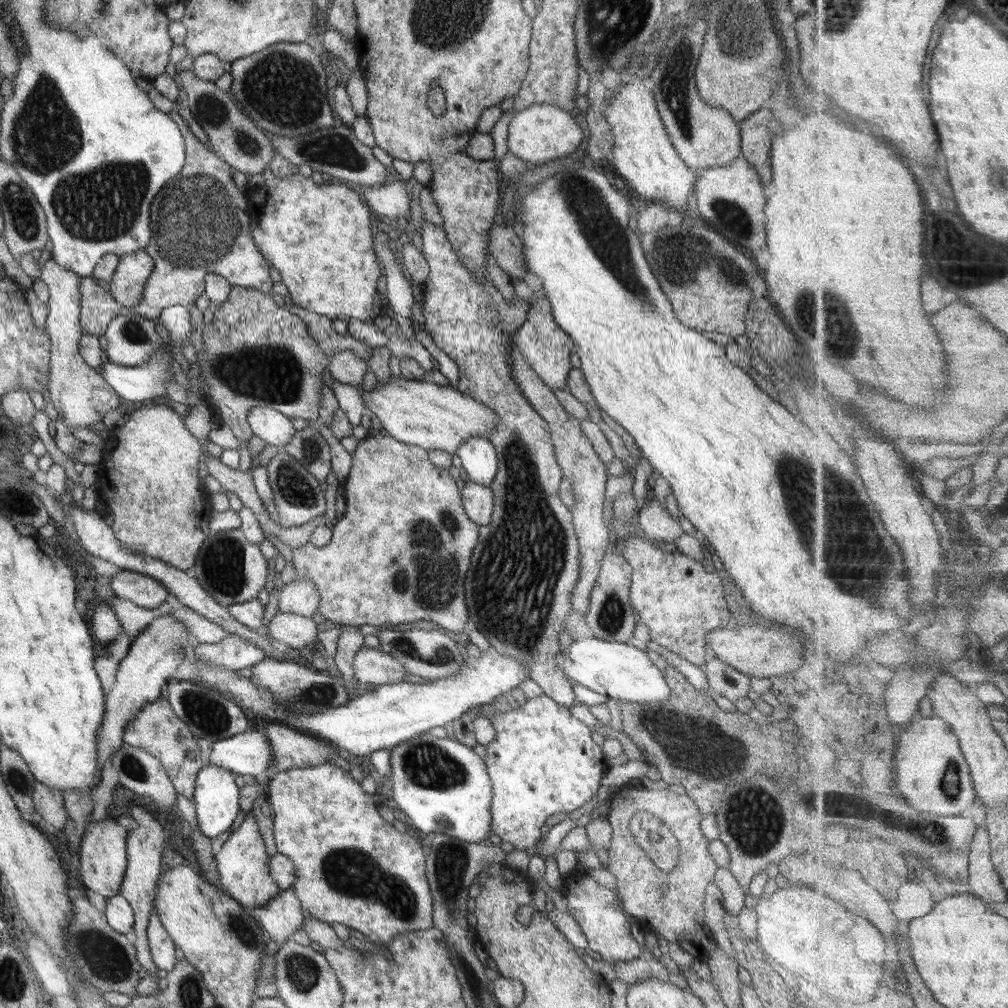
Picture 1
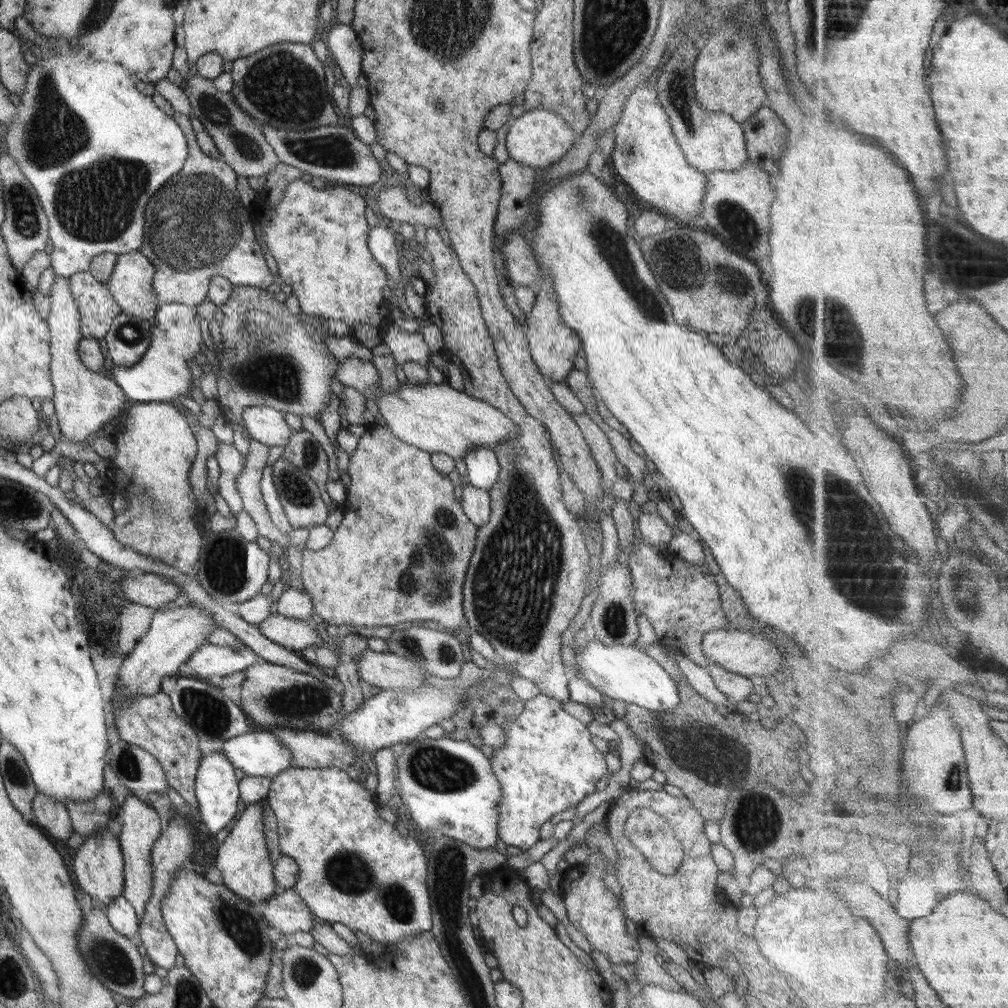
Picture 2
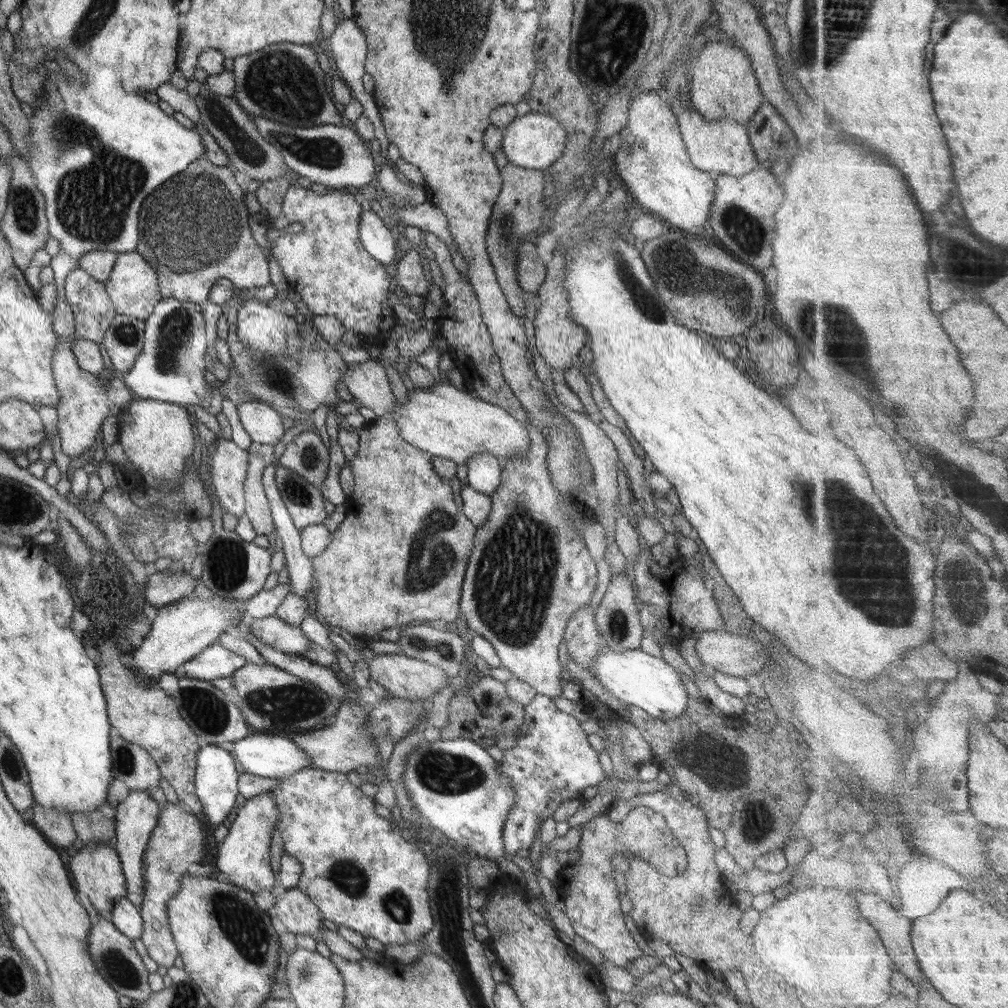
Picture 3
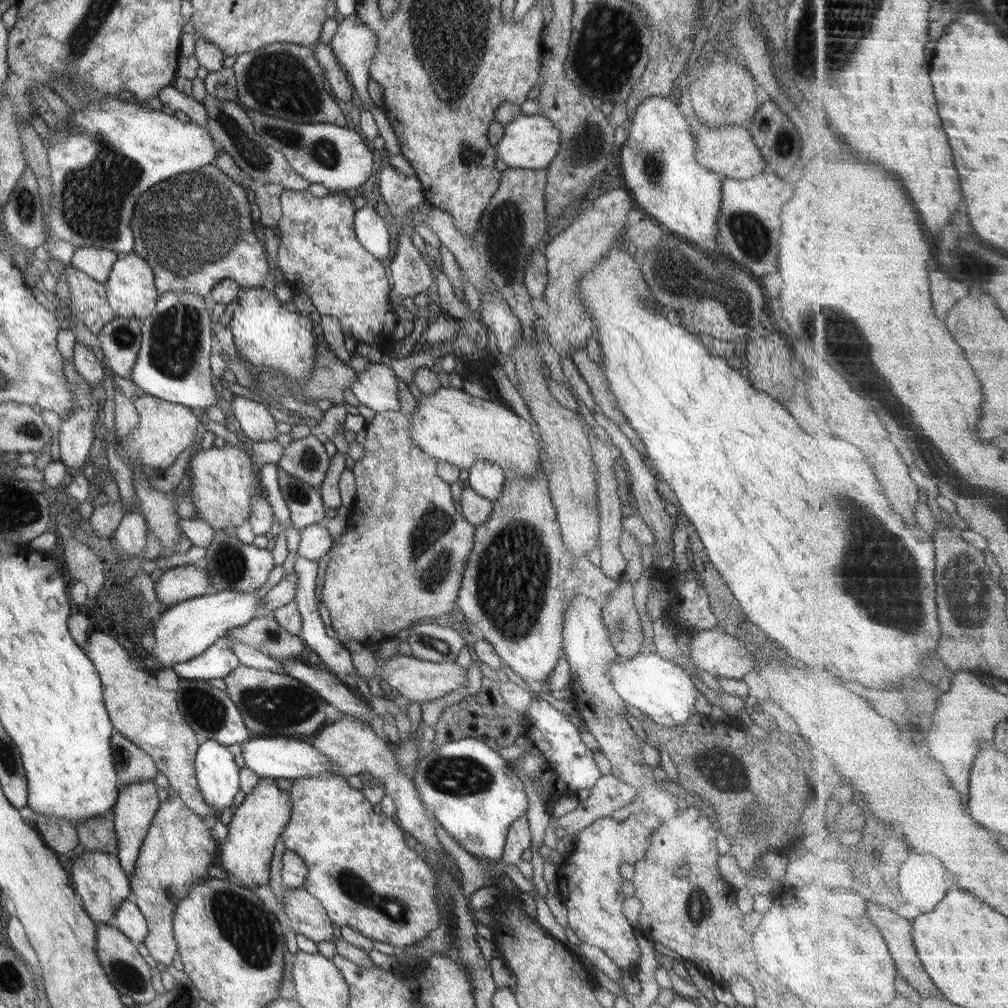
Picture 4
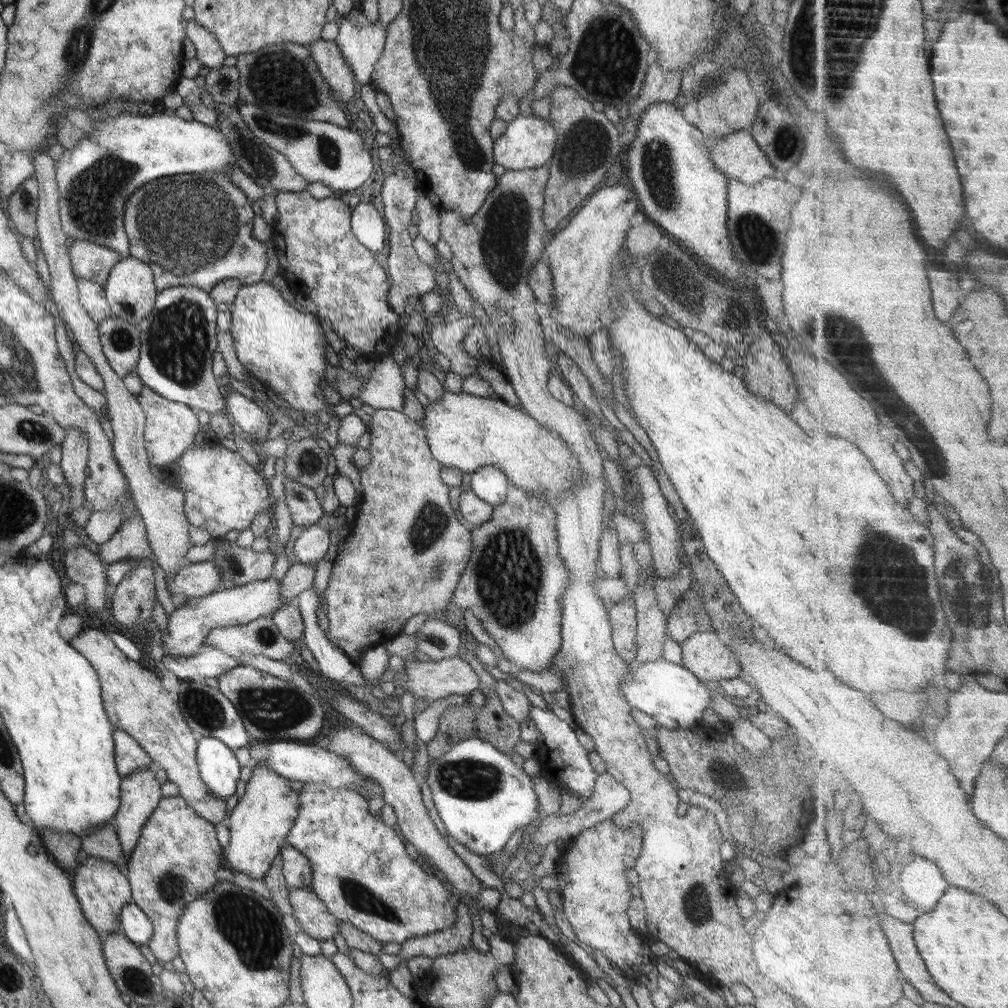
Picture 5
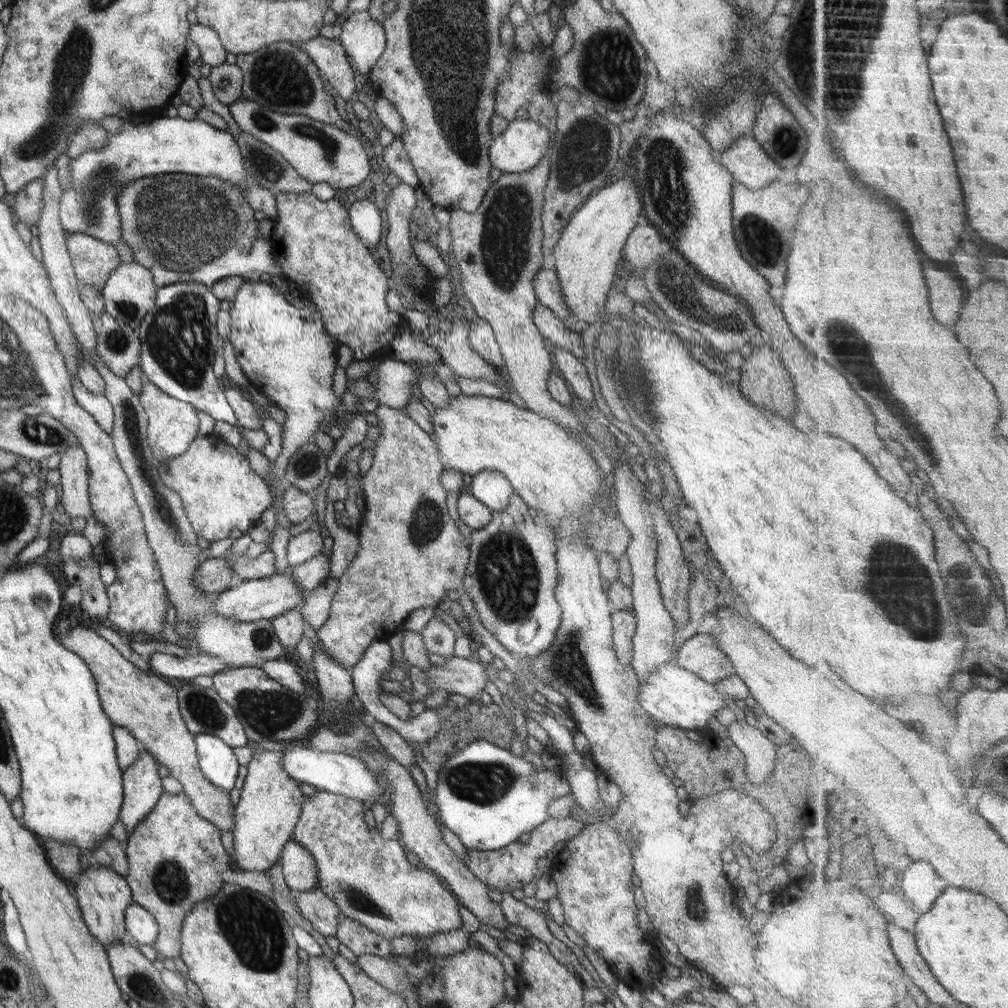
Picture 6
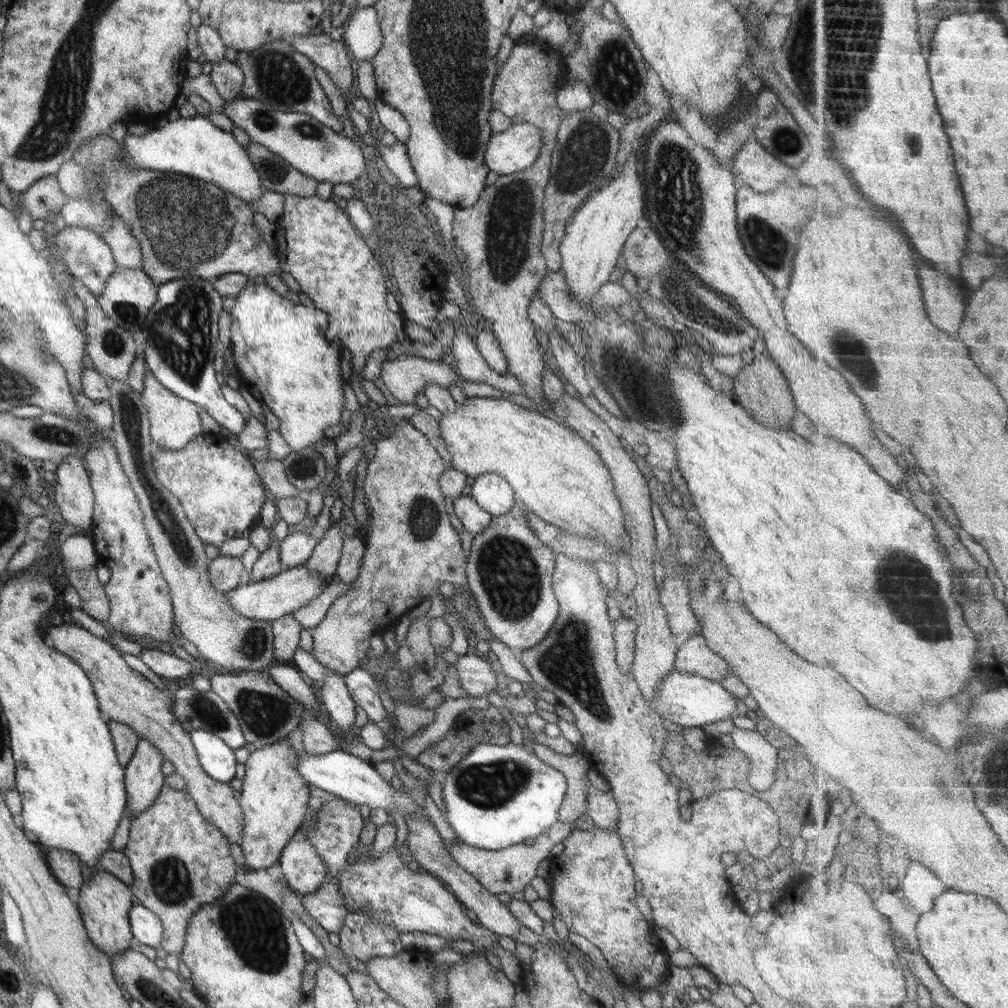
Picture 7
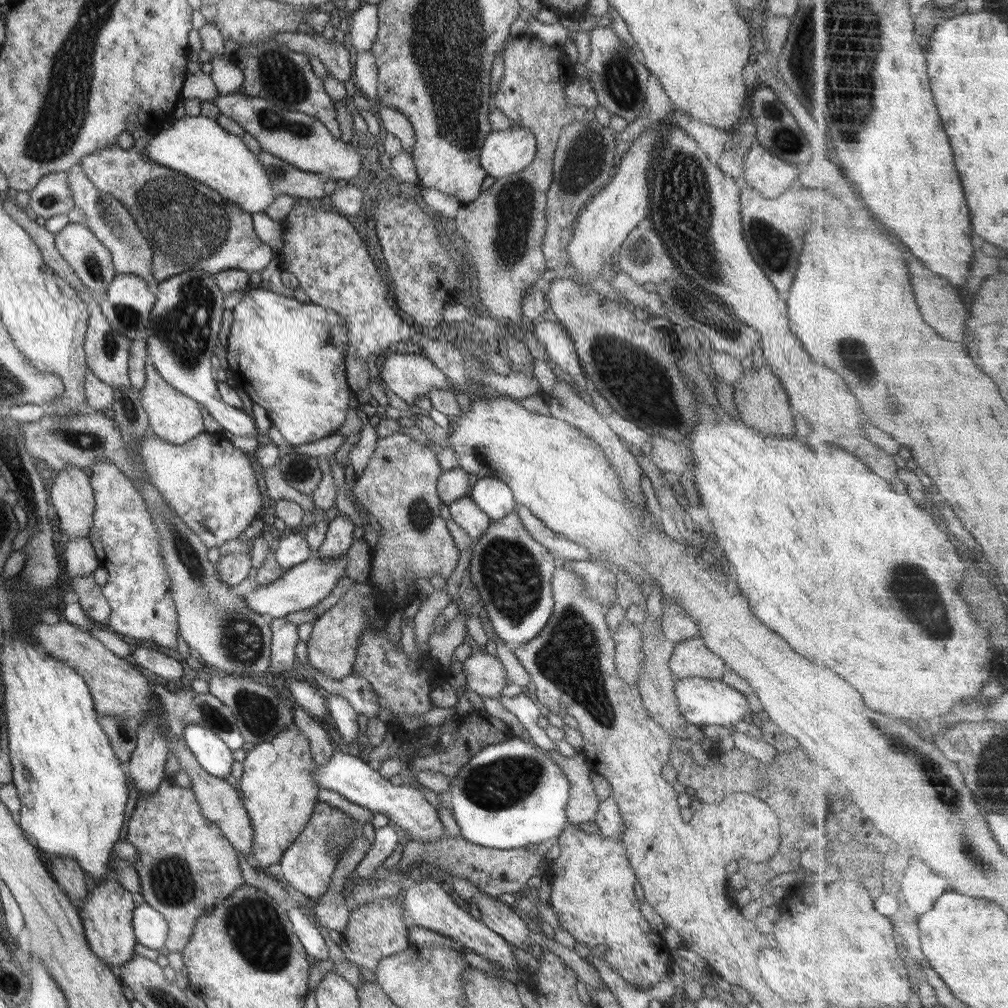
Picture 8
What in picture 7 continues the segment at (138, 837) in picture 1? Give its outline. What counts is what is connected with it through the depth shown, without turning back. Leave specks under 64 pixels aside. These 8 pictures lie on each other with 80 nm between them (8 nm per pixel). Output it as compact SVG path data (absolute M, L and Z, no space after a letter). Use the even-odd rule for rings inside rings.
M138 737L135 752L124 768L124 787L126 792L126 810L131 820L153 804L159 789L164 785L161 752L152 744Z

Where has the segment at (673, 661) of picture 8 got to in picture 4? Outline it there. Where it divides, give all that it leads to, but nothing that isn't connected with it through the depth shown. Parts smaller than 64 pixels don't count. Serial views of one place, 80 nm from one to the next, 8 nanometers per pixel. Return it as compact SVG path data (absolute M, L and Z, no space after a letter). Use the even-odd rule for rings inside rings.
M718 629L697 631L690 636L689 657L696 670L709 672L713 676L739 680L743 674L755 668L754 657L743 647L743 639L736 636L727 636Z

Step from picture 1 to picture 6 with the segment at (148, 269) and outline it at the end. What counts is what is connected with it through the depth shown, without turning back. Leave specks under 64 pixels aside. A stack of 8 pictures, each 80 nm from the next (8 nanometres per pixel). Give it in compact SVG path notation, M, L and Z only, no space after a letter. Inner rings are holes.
M135 262L119 264L111 273L105 284L99 290L103 301L103 310L121 327L137 330L141 319L154 305L157 287L152 283L151 273Z

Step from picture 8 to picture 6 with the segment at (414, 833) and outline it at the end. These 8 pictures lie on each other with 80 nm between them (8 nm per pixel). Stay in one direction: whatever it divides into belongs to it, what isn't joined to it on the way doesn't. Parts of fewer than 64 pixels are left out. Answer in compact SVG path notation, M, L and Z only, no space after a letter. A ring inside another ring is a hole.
M307 746L284 748L281 752L282 767L288 772L298 783L311 784L318 790L340 794L345 798L354 798L359 802L365 800L379 800L379 796L385 794L385 790L377 784L374 772L355 756L347 756L347 754L339 754L339 752L319 752L309 749Z

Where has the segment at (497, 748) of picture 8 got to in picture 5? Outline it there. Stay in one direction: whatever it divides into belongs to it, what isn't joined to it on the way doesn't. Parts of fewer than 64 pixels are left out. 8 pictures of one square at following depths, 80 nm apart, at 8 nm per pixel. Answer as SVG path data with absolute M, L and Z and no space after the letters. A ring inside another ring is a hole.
M477 738L457 741L445 755L430 760L426 782L447 834L459 844L463 844L469 852L480 857L503 850L509 837L518 828L529 829L528 824L538 816L537 796L533 791L530 776L511 761L510 755L498 752L489 742Z

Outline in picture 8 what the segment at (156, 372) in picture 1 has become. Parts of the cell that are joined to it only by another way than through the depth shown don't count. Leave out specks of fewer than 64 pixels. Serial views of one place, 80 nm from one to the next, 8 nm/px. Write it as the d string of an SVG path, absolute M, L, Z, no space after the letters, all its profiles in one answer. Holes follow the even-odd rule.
M187 270L159 281L153 293L154 305L145 330L148 363L176 391L207 409L223 430L233 436L256 434L254 420L247 411L237 410L221 400L209 365L217 343L225 295L217 288L214 277L203 270Z

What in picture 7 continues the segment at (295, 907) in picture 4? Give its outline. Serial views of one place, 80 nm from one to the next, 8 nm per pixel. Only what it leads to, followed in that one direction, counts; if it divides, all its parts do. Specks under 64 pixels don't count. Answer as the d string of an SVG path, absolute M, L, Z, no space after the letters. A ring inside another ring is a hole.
M327 877L315 892L299 899L307 914L319 922L323 930L339 932L348 908L344 905L336 878Z

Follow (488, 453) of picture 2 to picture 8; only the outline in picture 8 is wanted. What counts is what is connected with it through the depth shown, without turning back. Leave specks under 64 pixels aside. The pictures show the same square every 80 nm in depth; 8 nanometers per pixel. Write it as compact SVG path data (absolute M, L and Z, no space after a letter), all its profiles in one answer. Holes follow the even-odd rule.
M488 477L478 478L473 483L470 500L490 521L514 514L517 506L506 484Z

